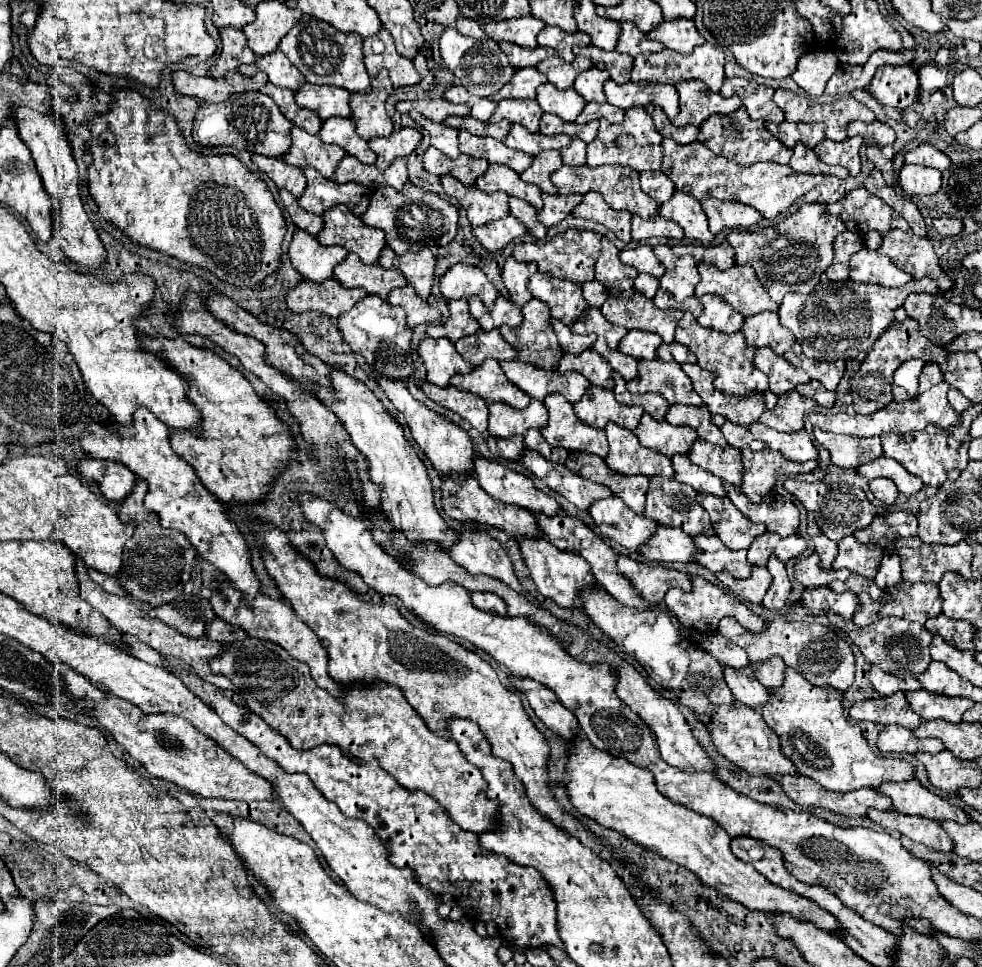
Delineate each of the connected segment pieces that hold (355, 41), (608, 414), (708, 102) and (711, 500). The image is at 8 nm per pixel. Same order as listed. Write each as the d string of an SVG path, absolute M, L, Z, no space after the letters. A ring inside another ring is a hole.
M304 16L302 24L296 24L286 34L286 40L282 40L280 50L304 74L304 78L310 84L318 84L318 86L328 84L328 86L338 86L348 92L360 92L360 94L368 94L372 90L370 76L364 68L360 36L338 32L334 26L322 20L314 20L314 16Z
M588 388L586 396L574 404L574 412L576 416L592 426L592 428L606 428L608 422L614 422L622 428L634 430L640 424L642 418L642 408L634 408L634 406L622 406L616 402L612 392L606 392L602 388Z
M700 80L682 82L676 86L676 90L680 94L680 114L672 120L674 126L686 126L686 124L700 126L714 114L728 116L738 106L742 106L738 96L722 98L720 94L710 92L706 84L702 84Z
M698 494L696 500L706 508L716 536L730 550L750 548L752 540L766 532L764 524L754 524L746 520L746 516L742 516L742 512L738 512L738 508L734 508L734 504L728 498Z

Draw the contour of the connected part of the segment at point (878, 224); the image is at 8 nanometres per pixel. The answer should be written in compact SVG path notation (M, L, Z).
M864 186L848 192L840 202L827 204L827 212L836 214L842 218L846 228L850 232L864 234L868 230L876 230L880 234L900 228L900 230L910 230L908 222L894 212L888 204L866 192Z

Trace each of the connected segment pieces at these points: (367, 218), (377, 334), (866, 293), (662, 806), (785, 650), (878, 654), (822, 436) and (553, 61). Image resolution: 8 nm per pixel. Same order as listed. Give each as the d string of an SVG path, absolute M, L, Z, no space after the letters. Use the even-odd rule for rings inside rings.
M406 184L402 190L378 188L370 200L370 208L362 214L362 222L370 228L382 228L386 232L388 246L400 256L408 250L422 250L426 246L446 246L454 240L458 230L458 208L442 200L438 194L424 192L414 184Z
M366 296L354 308L338 318L338 330L344 342L364 356L366 364L374 368L374 372L390 378L390 380L406 380L414 372L414 358L410 352L412 330L406 326L406 316L400 306L392 306L380 296Z
M930 278L912 280L900 288L882 288L878 284L860 284L852 280L844 282L820 282L810 294L786 294L778 316L782 324L796 336L806 358L812 360L852 360L860 352L868 352L880 334L894 320L894 310L902 308L910 292L938 294L938 286Z
M582 734L576 738L568 752L570 758L566 774L570 776L570 782L566 784L566 788L570 802L582 816L588 816L600 826L616 830L628 840L652 852L658 852L674 864L688 868L702 880L702 884L718 890L734 902L740 902L748 910L764 914L790 914L796 920L812 922L820 930L838 936L840 924L828 910L796 892L770 884L750 864L738 860L730 852L730 836L726 836L724 828L718 826L712 818L706 818L660 794L654 784L652 772L634 768L634 764L622 758L606 756L606 752L590 748L590 742Z
M734 618L720 620L718 632L738 644L750 658L750 662L766 662L772 656L780 656L788 668L796 668L804 672L802 676L814 686L832 686L840 692L846 692L854 682L856 658L844 638L840 638L834 630L822 624L806 624L806 622L788 622L778 618L768 624L766 632L752 636L746 632Z
M826 612L826 616L828 616L830 624L838 626L842 632L846 632L852 638L852 642L860 648L860 652L864 654L864 658L870 664L878 666L884 672L890 672L894 676L918 676L918 674L926 672L926 668L932 662L932 658L930 658L932 634L918 622L890 616L890 618L882 618L878 624L860 628L852 620L842 620L842 616L838 616L834 612Z
M814 428L814 438L830 452L832 464L844 470L856 470L862 464L868 464L870 460L876 460L882 456L880 438L854 438L854 436L838 436L832 432L822 432L820 428Z
M552 56L550 60L542 60L542 64L538 64L538 72L542 72L548 78L548 82L552 82L558 90L570 88L576 76L590 68L592 68L592 62L582 56L576 56L572 64L564 62L560 56Z

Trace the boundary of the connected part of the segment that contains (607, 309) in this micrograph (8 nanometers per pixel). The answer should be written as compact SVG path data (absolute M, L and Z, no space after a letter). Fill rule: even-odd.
M610 292L606 304L600 308L608 322L628 330L646 330L658 334L666 344L674 342L674 330L682 318L680 310L658 310L652 300L640 292Z

